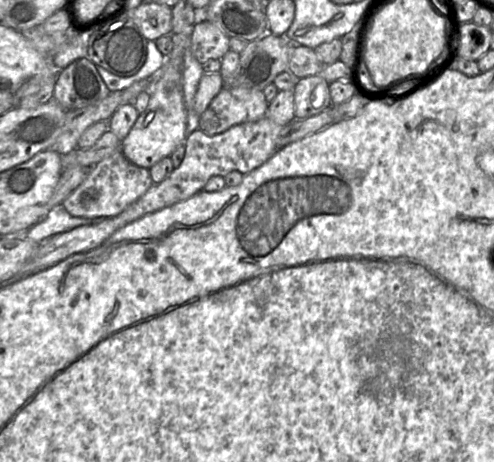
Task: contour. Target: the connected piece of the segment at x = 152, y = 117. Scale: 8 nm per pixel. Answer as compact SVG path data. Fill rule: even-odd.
M187 31L172 35L173 47L156 76L151 79L150 100L144 112L140 113L127 136L121 141L123 155L133 164L151 168L171 153L179 144L185 144L187 137L188 112L184 103L182 72L184 55L190 49L191 35Z

